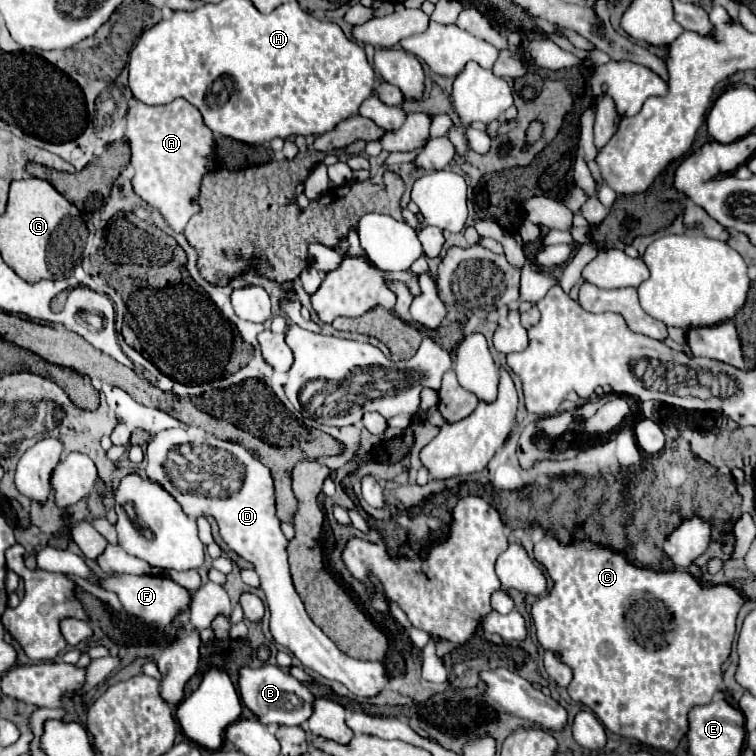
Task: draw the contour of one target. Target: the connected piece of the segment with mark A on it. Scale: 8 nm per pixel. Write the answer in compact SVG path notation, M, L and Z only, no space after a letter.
M173 99L171 103L157 105L157 107L149 107L149 105L139 101L139 103L129 107L125 137L129 139L131 165L135 169L135 175L133 175L135 193L145 203L157 207L175 231L183 231L187 221L191 219L191 215L199 211L199 205L195 203L195 197L199 191L199 181L207 171L211 171L215 167L211 129L203 123L201 113L191 103L187 103L185 99Z

